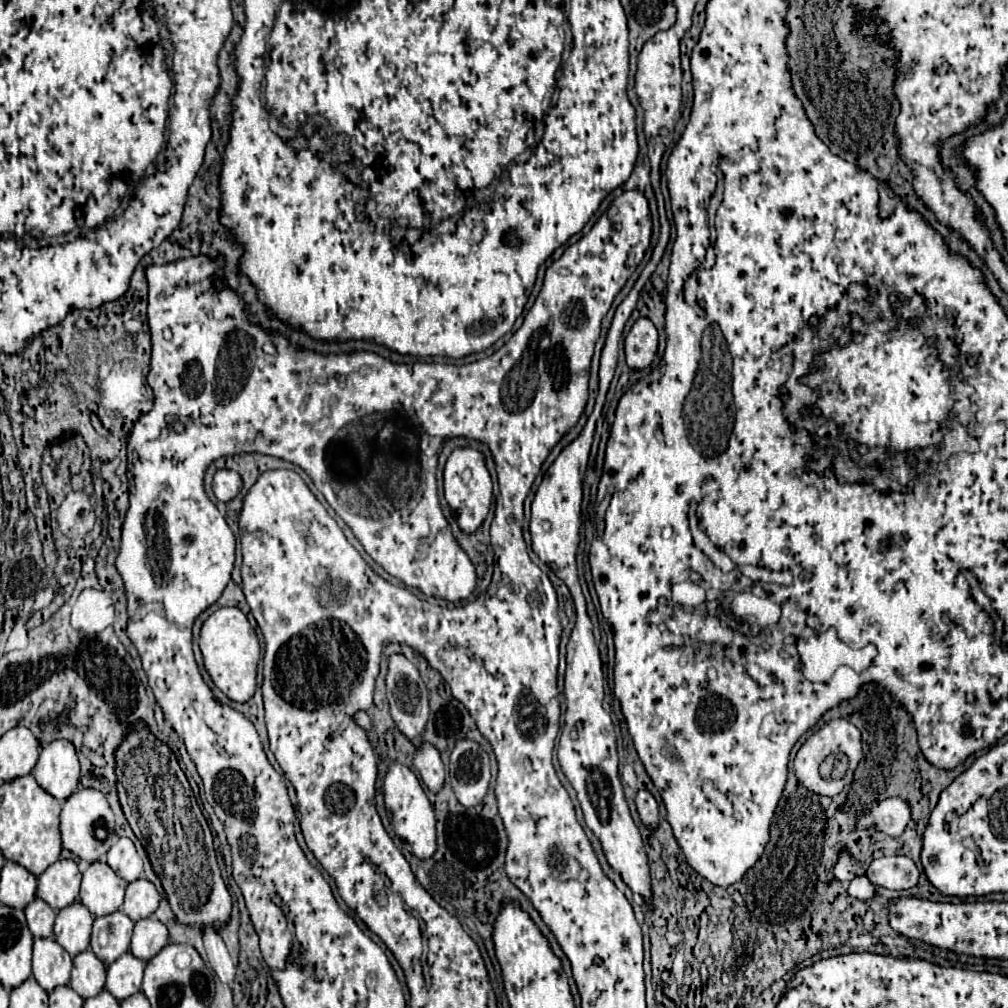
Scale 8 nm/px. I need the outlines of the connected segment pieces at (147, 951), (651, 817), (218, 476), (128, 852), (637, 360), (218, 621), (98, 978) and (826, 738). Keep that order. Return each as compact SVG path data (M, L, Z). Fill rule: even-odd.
M141 918L135 922L133 938L131 938L131 952L141 958L153 958L163 946L167 946L169 936L167 936L167 926L159 922L157 918Z
M639 790L635 804L637 804L637 812L639 812L641 822L647 828L657 828L659 826L659 806L657 806L653 794L647 790Z
M219 468L213 476L213 492L219 502L233 500L241 490L241 476L235 470Z
M119 838L107 852L107 864L125 880L133 882L143 876L143 860L129 838Z
M639 318L625 338L627 364L633 370L643 370L651 364L657 352L657 330L649 318Z
M223 606L215 610L201 626L199 646L203 652L205 668L215 682L215 686L229 696L233 702L247 702L253 698L257 686L257 662L261 656L259 640L255 630L251 628L247 616L235 606Z
M93 950L79 952L73 958L73 970L71 970L71 984L69 984L79 996L91 998L99 994L105 986L105 964L93 954Z
M839 718L839 720L827 722L827 724L825 724L823 728L819 728L811 738L807 738L807 740L803 742L803 746L799 748L799 752L797 752L795 760L793 760L793 766L795 766L795 774L797 774L799 782L801 782L807 790L811 790L811 792L815 792L815 794L821 794L821 796L835 796L835 794L839 794L845 786L851 784L851 780L853 780L853 770L857 768L861 756L863 756L863 750L861 750L861 732L859 732L851 722ZM839 752L841 752L841 754L847 754L847 758L849 758L847 776L841 778L841 780L837 780L837 782L827 782L827 780L823 780L823 778L819 776L819 764L821 764L829 754L839 754Z

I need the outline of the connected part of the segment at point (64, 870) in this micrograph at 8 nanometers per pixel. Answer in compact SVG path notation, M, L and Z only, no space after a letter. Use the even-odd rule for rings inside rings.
M59 858L41 876L37 886L37 896L51 904L55 910L69 906L79 896L81 872L77 862L71 858Z

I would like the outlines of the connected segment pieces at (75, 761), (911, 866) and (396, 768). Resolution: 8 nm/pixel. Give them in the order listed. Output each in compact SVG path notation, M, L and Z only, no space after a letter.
M63 738L49 742L39 754L33 776L41 788L65 802L79 790L79 758L75 746Z
M891 856L873 860L867 876L873 884L885 886L889 890L907 890L919 882L919 870L915 862L907 856Z
M391 764L383 782L383 798L385 798L385 808L391 812L391 826L395 830L395 834L405 840L409 844L409 850L417 856L417 858L431 858L437 850L435 844L435 814L433 814L433 806L419 782L419 778L415 776L415 772L411 772L407 766L403 764Z

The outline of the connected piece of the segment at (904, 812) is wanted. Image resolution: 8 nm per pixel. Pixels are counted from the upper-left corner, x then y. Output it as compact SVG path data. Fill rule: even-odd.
M889 798L879 802L859 826L875 826L877 830L889 834L889 836L901 836L905 832L905 826L911 818L911 810L905 800L901 798Z

